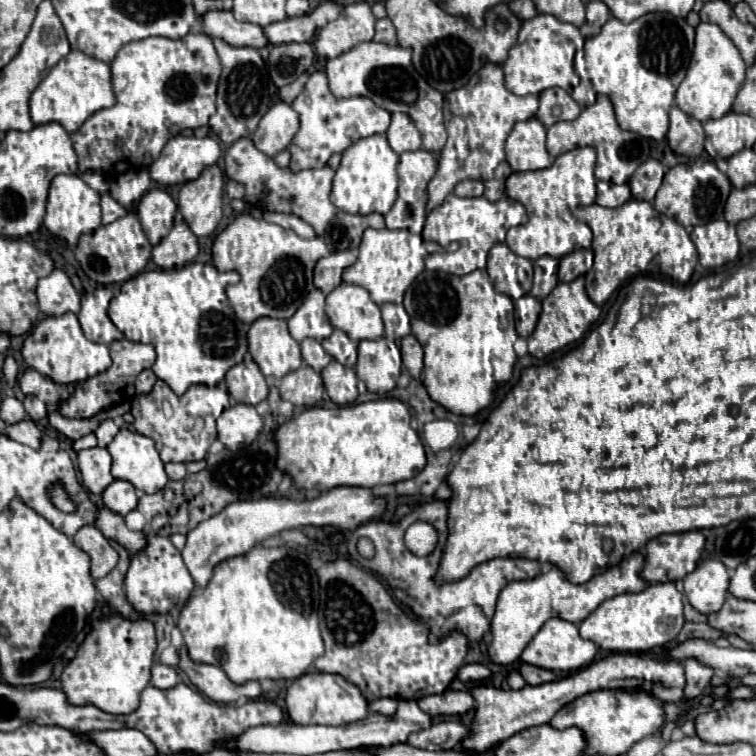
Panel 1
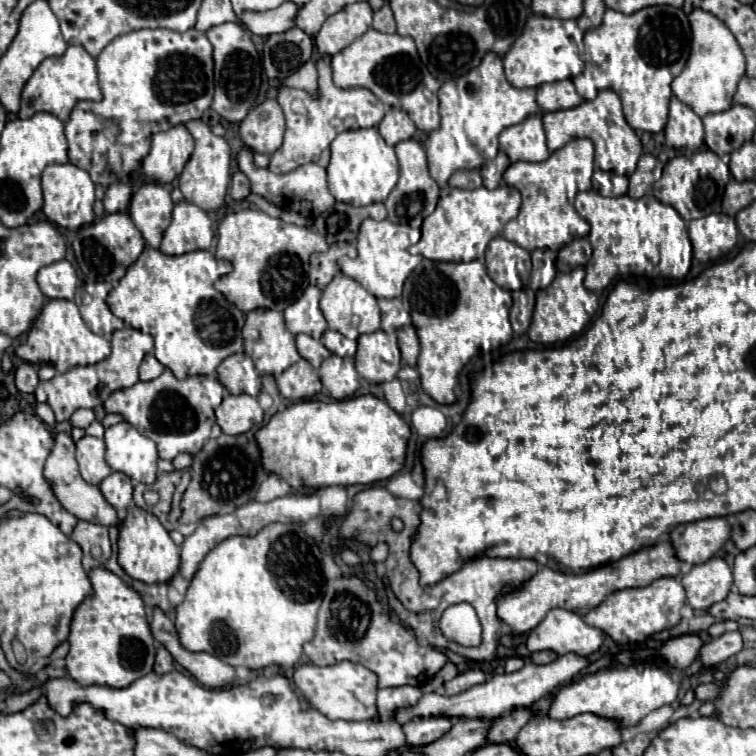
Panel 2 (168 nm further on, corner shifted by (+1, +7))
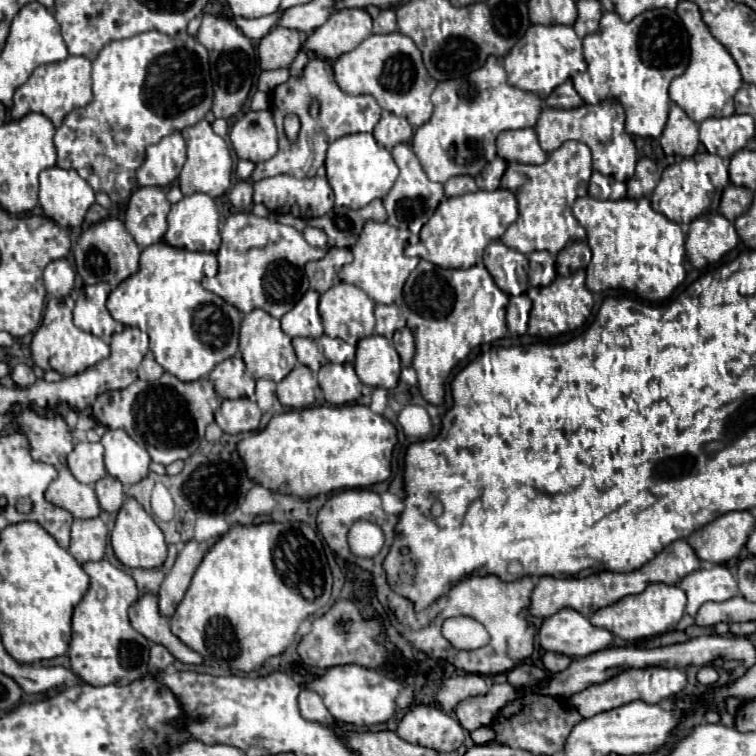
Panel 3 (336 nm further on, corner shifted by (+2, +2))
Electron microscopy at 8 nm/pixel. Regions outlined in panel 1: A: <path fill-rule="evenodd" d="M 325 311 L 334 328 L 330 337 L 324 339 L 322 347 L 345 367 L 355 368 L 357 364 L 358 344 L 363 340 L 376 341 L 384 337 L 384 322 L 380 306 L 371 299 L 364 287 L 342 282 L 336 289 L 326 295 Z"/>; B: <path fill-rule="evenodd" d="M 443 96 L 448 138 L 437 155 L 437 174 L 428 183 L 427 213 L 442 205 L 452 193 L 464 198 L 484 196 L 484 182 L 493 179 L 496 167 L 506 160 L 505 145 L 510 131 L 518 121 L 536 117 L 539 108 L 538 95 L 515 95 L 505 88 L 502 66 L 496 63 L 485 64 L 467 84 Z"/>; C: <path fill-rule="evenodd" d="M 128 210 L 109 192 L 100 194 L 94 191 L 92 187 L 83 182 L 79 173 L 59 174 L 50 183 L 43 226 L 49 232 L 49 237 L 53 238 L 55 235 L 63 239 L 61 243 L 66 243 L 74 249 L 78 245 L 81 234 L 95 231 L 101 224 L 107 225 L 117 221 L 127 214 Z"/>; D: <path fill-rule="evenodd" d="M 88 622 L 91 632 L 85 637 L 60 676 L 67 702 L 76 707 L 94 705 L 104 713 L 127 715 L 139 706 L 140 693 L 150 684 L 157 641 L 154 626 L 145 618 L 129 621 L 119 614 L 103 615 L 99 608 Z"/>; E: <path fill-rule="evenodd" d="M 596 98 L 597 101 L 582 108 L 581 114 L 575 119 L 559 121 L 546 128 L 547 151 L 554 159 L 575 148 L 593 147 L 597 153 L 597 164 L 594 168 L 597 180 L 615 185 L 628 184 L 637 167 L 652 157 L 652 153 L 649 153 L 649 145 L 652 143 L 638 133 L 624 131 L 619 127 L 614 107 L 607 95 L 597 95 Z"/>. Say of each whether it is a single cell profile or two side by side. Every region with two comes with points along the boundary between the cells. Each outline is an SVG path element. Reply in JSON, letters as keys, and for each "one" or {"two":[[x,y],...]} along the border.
{"A":{"two":[[334,329],[339,328],[357,344]]},"B":{"two":[[483,182],[473,178],[466,178],[453,188],[453,192]]},"C":{"two":[[100,194],[101,209],[102,223]]},"D":"one","E":"one"}

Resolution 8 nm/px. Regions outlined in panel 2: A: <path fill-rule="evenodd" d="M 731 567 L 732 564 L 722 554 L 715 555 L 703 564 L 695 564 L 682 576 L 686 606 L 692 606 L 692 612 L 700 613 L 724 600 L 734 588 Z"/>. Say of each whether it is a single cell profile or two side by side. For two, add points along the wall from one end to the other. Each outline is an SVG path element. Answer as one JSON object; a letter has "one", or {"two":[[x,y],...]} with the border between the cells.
{"A":"one"}

